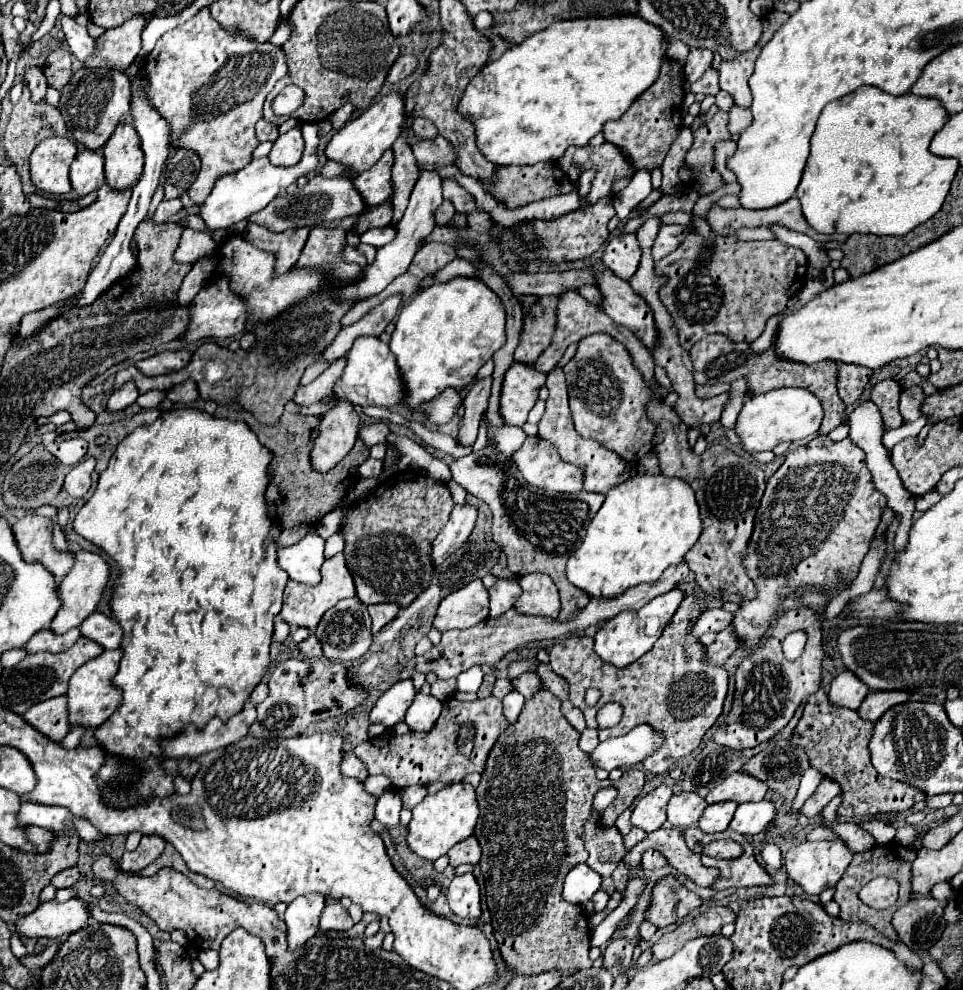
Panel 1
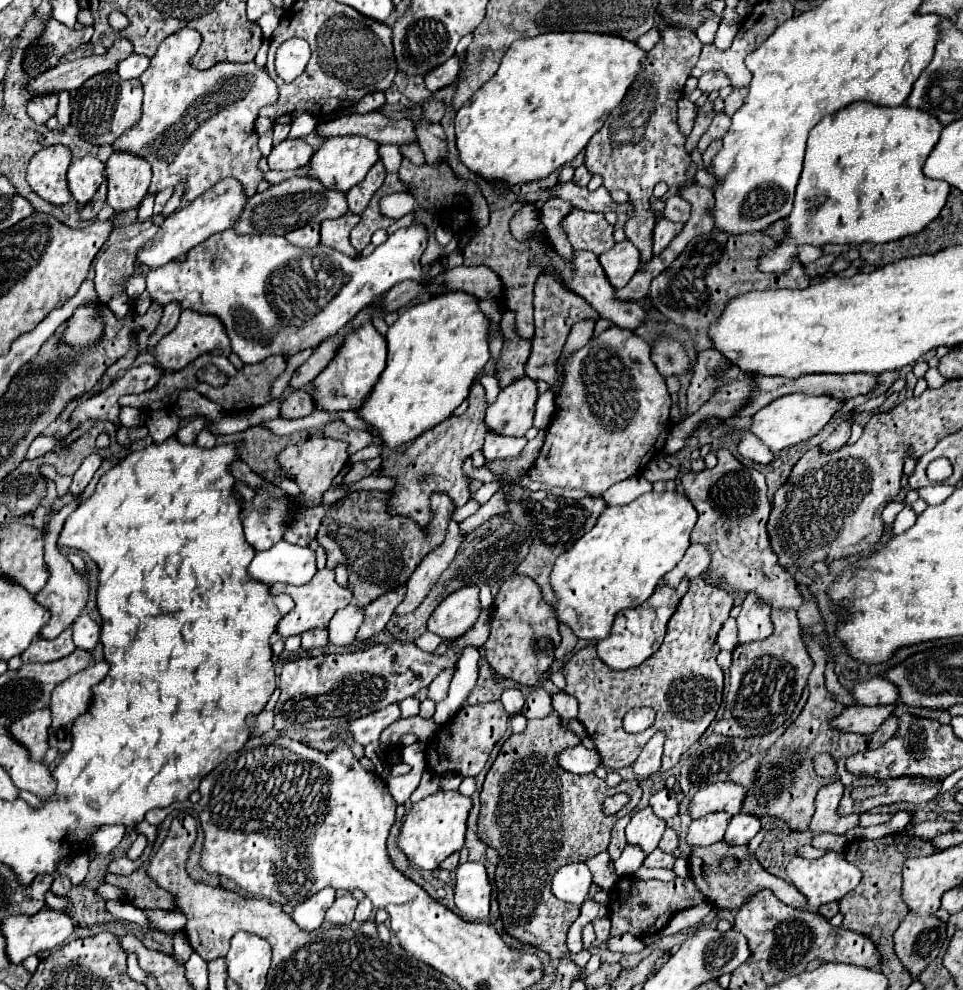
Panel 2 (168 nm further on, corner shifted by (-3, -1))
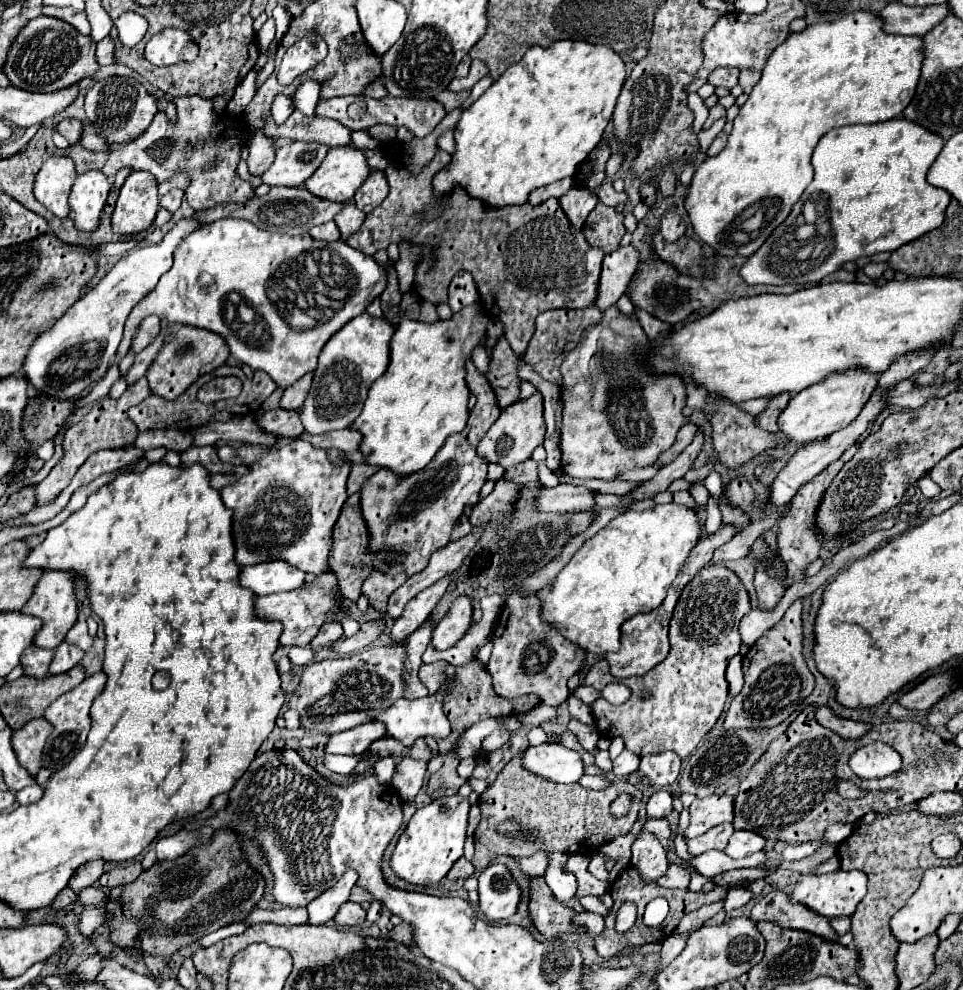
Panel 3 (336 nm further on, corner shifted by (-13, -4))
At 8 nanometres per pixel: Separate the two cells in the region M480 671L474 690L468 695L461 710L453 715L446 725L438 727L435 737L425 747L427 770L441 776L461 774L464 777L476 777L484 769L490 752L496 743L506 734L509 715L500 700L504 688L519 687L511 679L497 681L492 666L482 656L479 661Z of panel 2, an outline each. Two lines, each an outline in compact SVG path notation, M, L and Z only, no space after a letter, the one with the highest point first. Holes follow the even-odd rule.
M485 656L480 658L479 665L480 671L478 682L474 690L468 695L466 702L462 704L462 708L468 705L500 700L504 688L519 687L519 683L511 679L497 681L497 679L494 678L492 666L489 666L488 661L485 661Z
M501 700L461 708L446 725L438 727L435 737L427 743L427 770L441 776L461 774L464 777L476 777L484 769L496 743L506 734L508 722L509 715Z

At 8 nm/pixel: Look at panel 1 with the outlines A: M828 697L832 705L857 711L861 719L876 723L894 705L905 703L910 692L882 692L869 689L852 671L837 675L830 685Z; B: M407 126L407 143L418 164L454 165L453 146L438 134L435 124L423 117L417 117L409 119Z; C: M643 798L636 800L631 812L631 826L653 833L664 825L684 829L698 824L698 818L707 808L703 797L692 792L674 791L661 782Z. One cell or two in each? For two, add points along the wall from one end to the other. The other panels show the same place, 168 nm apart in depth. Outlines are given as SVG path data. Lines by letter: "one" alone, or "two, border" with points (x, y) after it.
A: two, border (871, 689), (858, 706), (858, 710)
B: two, border (408, 124), (418, 137), (431, 137), (438, 134)
C: two, border (674, 794), (668, 799), (665, 806), (667, 824)

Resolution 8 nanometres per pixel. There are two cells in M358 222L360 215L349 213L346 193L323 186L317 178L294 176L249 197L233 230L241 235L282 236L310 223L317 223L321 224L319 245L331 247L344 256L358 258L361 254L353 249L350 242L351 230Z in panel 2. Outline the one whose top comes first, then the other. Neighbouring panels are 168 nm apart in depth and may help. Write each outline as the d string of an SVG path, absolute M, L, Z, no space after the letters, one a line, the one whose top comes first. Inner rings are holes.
M294 176L249 197L233 230L241 235L282 236L310 223L321 224L324 220L336 220L348 213L346 193L323 186L317 178Z
M343 214L336 220L324 220L320 227L319 245L331 247L333 250L341 252L342 255L358 258L361 254L353 249L350 242L351 230L360 222L360 215Z

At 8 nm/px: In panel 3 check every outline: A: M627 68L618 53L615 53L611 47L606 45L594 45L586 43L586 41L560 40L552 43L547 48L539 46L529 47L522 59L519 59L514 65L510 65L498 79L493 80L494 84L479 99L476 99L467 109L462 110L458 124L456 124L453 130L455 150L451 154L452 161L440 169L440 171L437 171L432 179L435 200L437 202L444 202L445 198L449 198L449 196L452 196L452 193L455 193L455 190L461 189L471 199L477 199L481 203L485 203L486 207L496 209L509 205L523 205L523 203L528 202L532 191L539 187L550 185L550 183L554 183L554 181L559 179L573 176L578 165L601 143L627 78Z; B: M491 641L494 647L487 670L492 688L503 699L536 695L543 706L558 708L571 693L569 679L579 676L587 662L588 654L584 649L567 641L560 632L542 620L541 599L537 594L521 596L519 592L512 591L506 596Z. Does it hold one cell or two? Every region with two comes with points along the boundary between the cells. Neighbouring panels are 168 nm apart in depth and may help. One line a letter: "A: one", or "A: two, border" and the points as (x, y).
A: one
B: one

